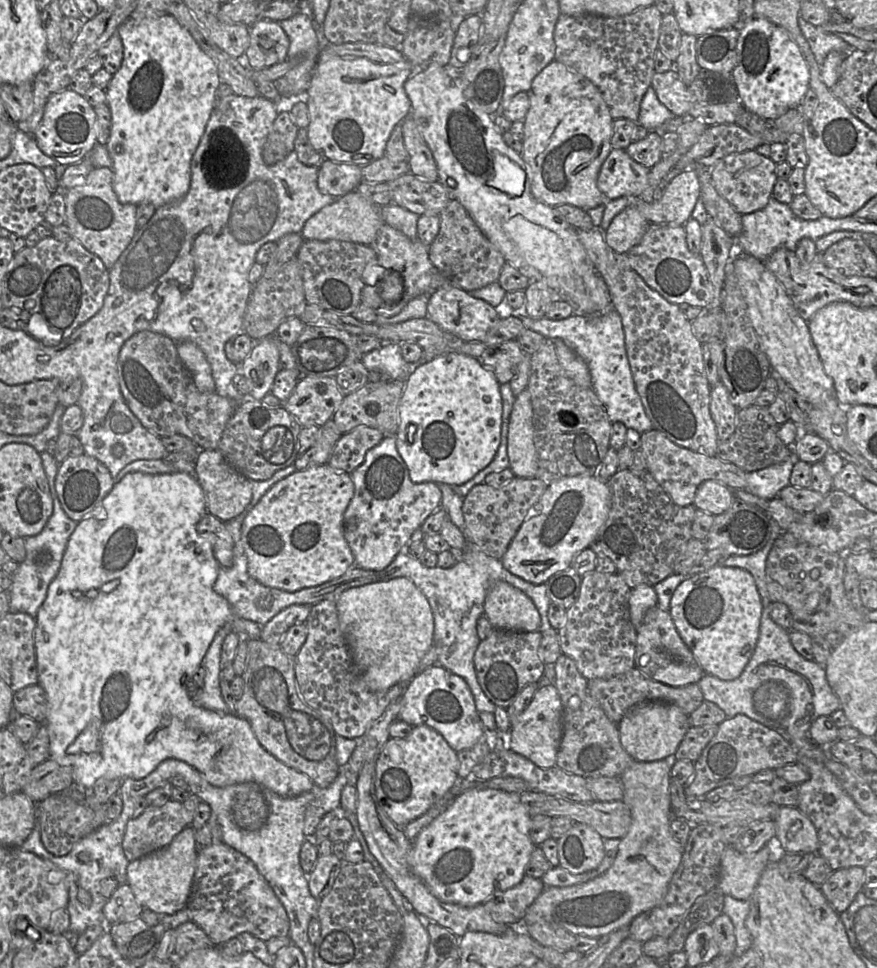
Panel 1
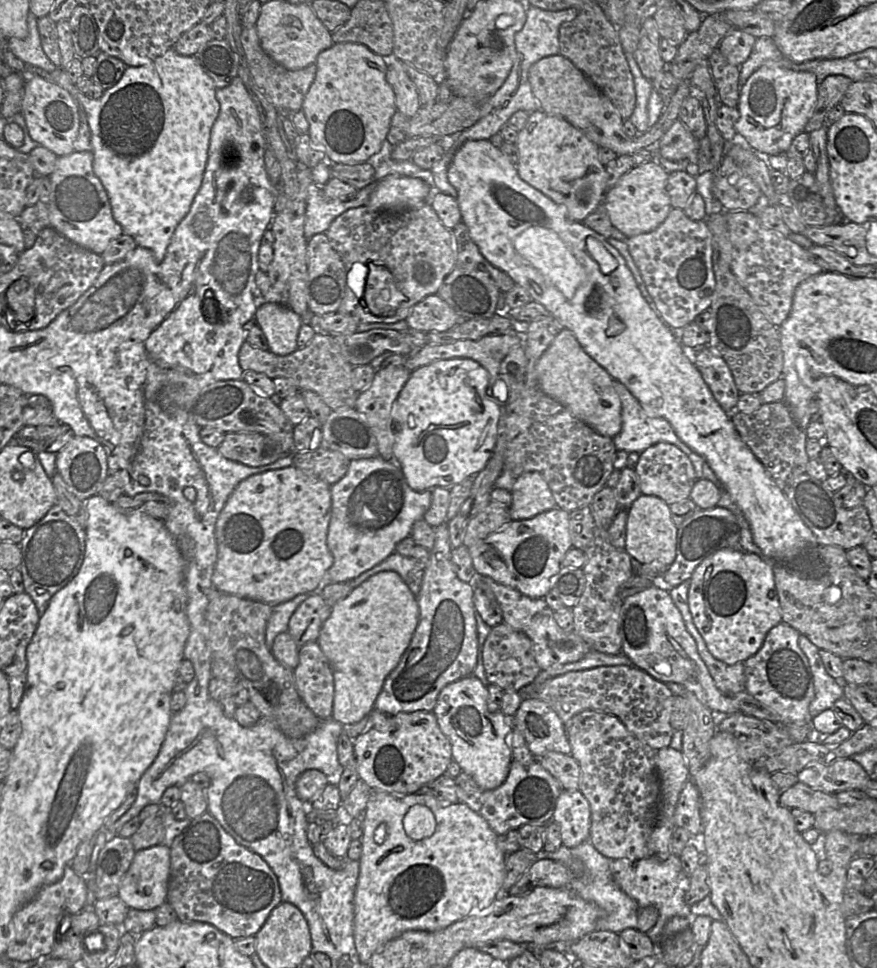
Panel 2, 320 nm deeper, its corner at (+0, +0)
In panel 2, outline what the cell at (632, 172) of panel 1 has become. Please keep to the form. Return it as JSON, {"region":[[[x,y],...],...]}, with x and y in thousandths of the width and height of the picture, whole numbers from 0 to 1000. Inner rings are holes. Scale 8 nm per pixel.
{"region":[[[745,164],[722,171],[689,202],[689,211],[700,235],[715,246],[747,238],[766,213],[761,199],[762,178]]]}

